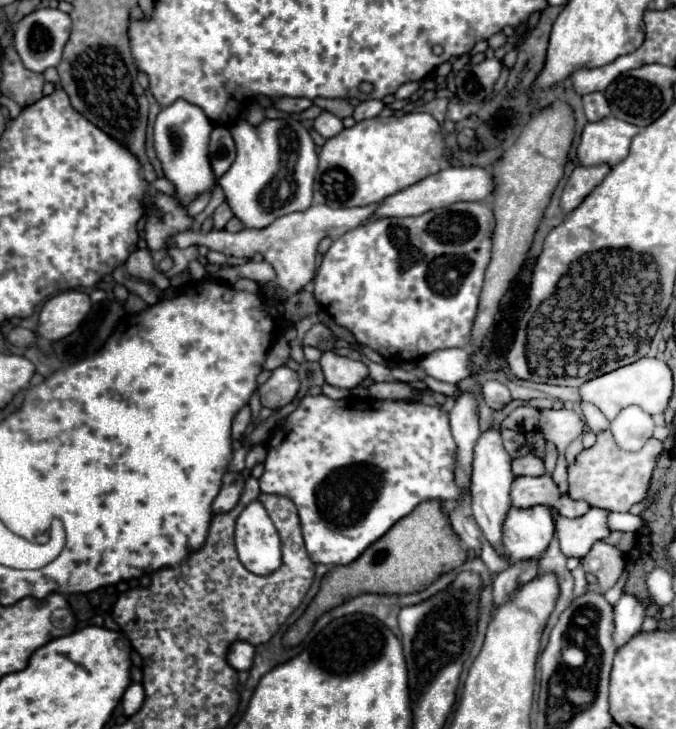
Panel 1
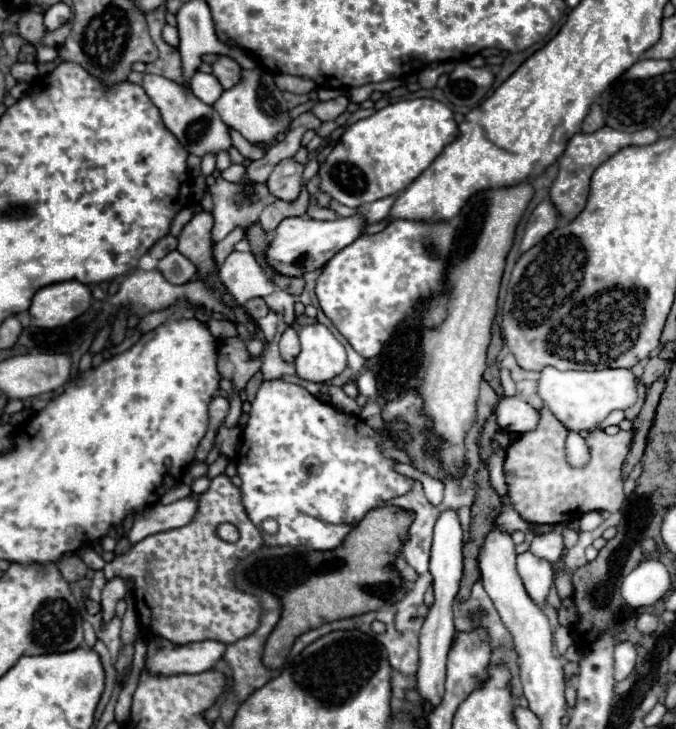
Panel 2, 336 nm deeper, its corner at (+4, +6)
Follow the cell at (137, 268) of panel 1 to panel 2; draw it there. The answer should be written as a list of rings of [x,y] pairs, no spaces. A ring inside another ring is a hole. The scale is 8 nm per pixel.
[[[168,234],[168,236],[160,238],[160,240],[150,248],[148,254],[150,254],[152,258],[158,258],[158,260],[160,260],[160,258],[164,258],[168,252],[172,252],[172,250],[176,250],[176,238]]]

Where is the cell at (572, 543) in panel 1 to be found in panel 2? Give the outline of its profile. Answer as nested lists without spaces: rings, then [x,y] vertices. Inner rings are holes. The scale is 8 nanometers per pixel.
[[[560,532],[540,534],[532,540],[530,552],[534,552],[540,558],[546,558],[548,562],[556,562],[562,558],[562,552],[564,552],[564,538]]]

